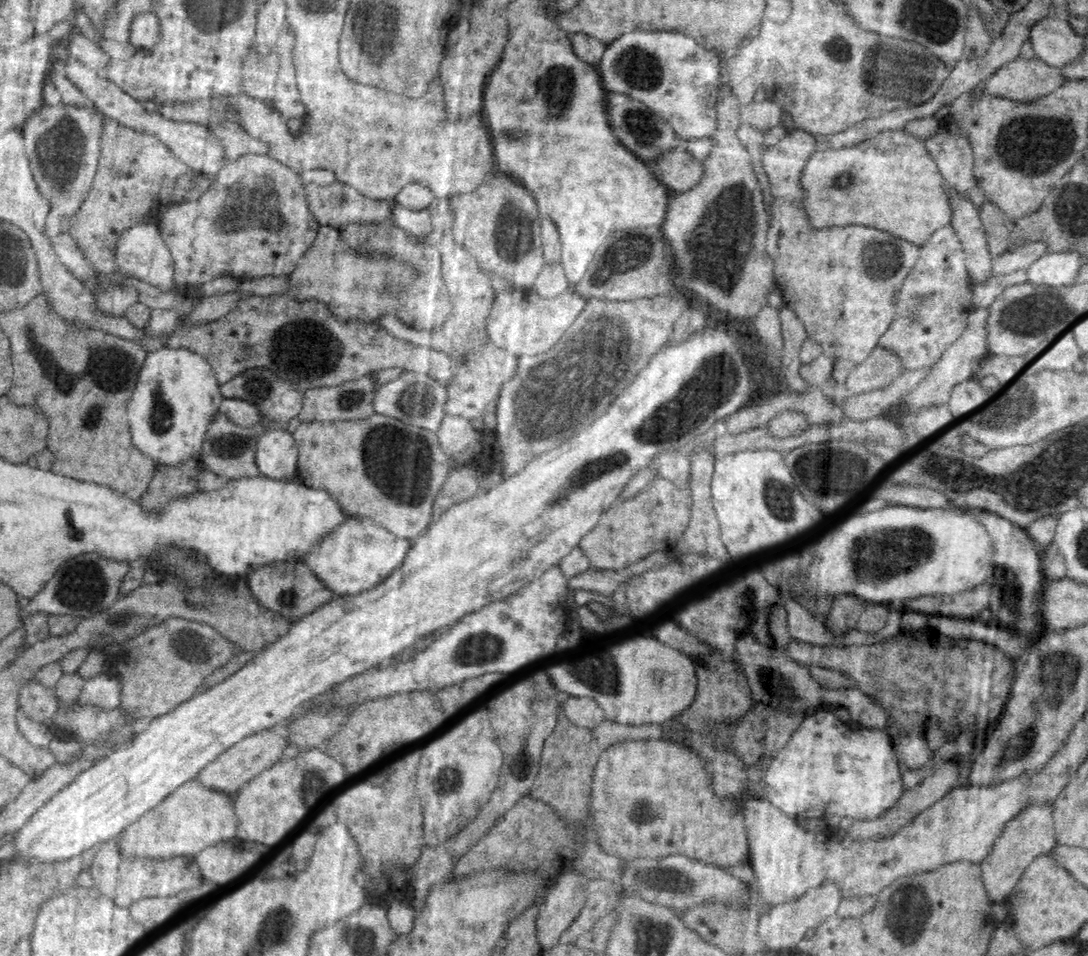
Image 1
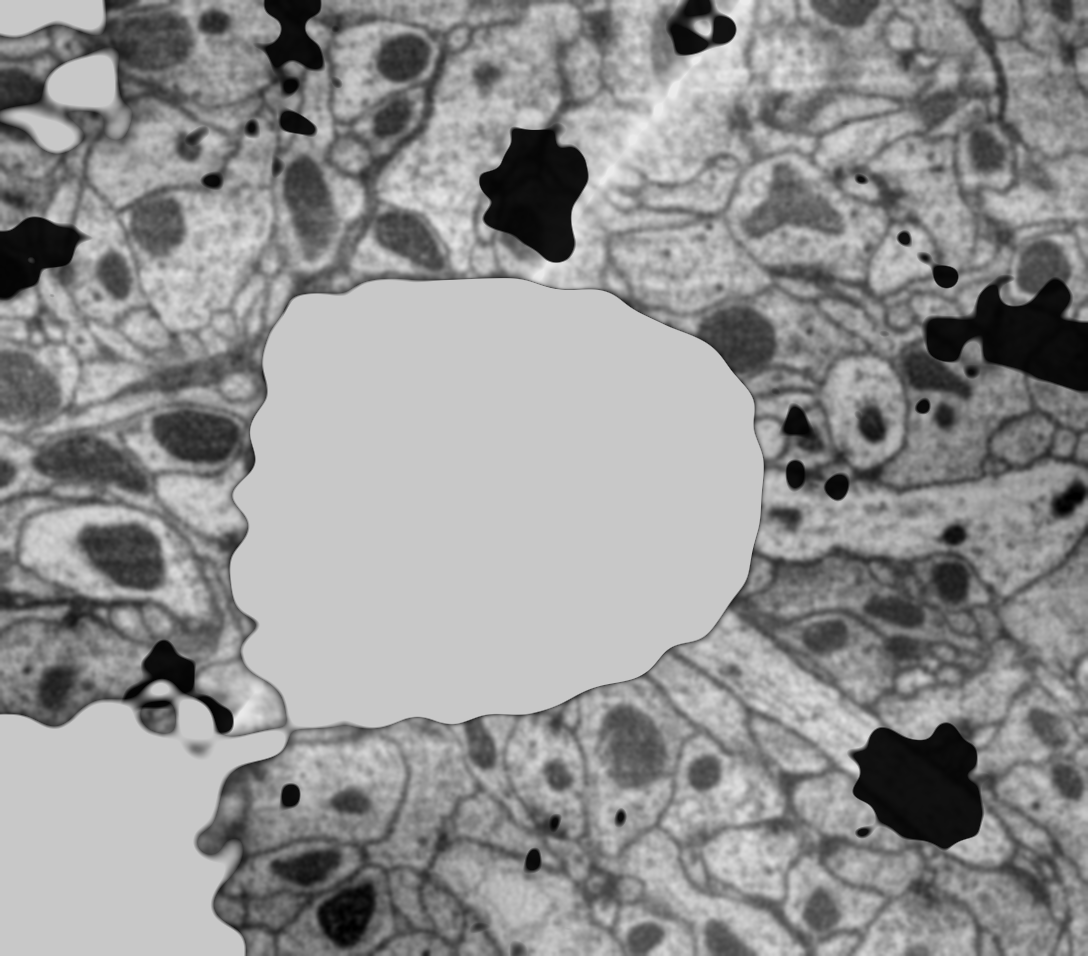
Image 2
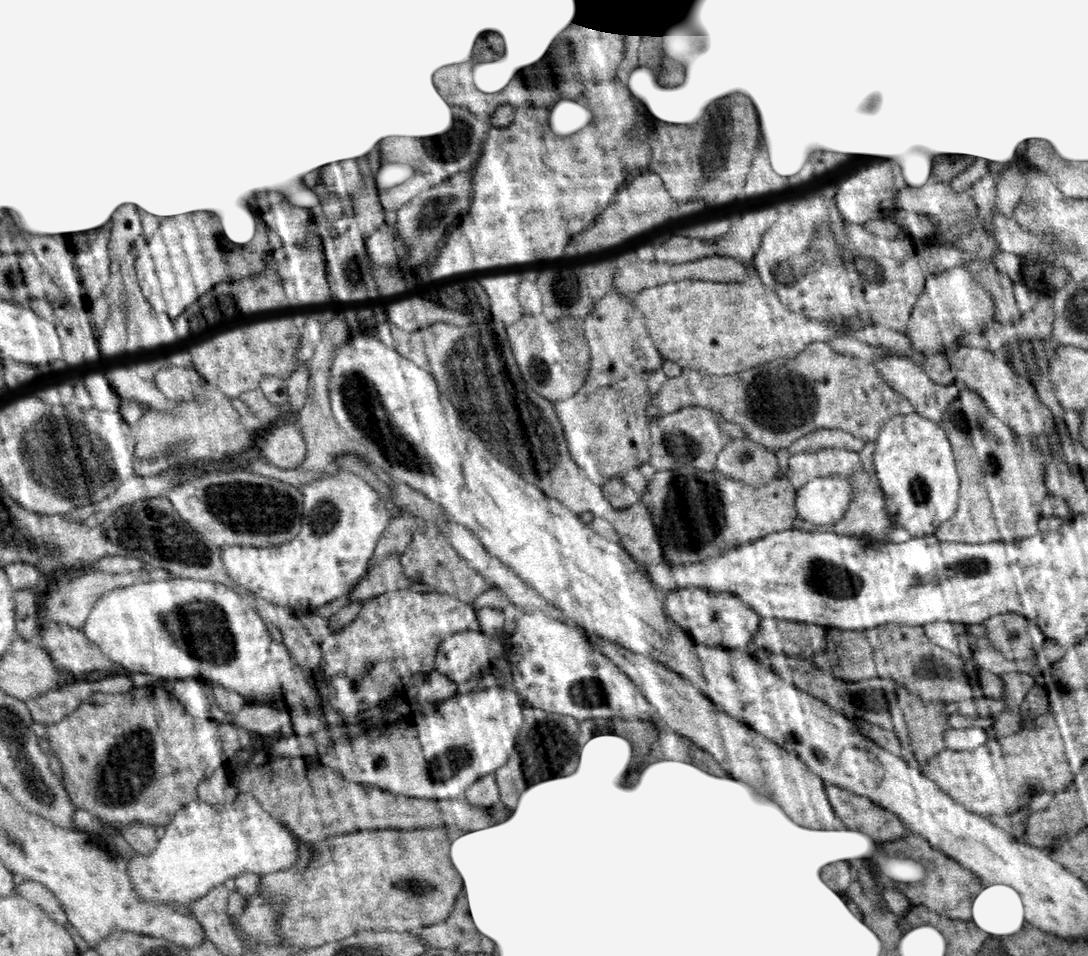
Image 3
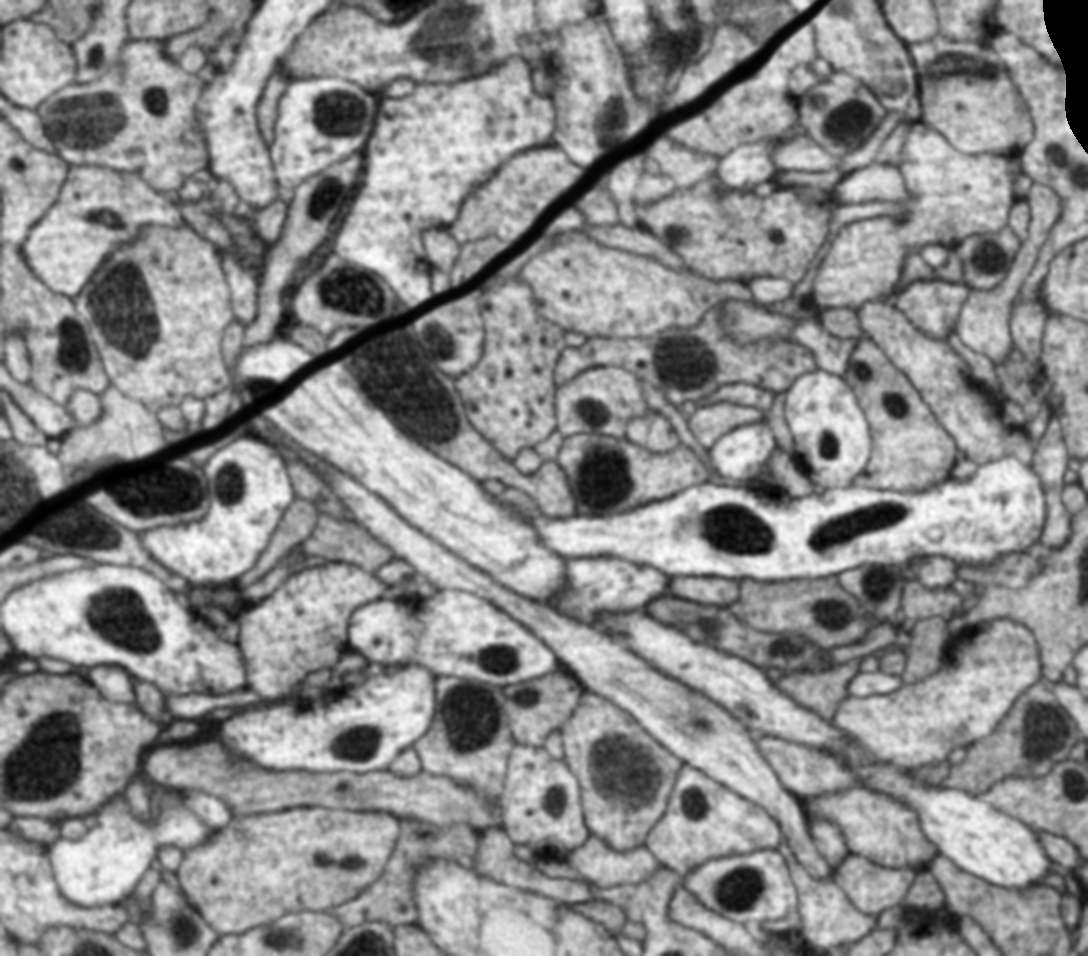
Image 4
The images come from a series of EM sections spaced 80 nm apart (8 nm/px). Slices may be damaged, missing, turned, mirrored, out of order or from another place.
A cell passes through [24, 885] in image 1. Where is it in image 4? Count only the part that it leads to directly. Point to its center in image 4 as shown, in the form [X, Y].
[1027, 923]

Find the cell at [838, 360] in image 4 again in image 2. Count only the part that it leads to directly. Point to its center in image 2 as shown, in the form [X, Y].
[887, 342]

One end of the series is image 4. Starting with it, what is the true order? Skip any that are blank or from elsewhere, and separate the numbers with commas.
4, 3, 2, 1

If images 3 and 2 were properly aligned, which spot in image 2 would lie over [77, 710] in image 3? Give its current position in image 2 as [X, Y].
[11, 634]

